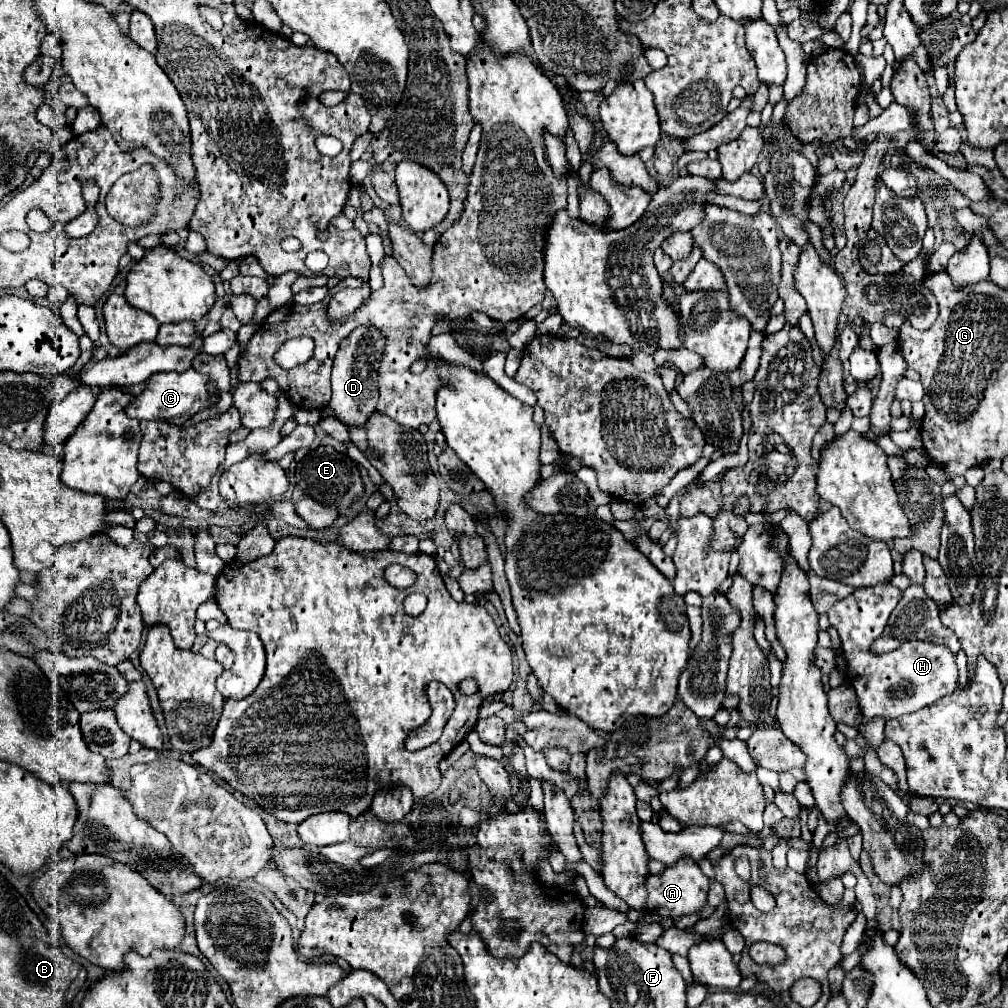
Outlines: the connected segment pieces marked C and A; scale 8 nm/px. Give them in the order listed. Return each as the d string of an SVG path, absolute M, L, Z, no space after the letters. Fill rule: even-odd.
M189 369L185 373L155 373L145 381L147 387L143 389L141 395L133 397L133 403L127 405L125 413L139 421L153 419L153 421L169 421L169 423L183 425L197 411L209 405L211 393L207 391L207 383L209 379L195 369Z
M681 857L675 865L667 865L665 871L659 877L649 875L647 877L647 907L651 913L661 915L661 917L681 917L681 915L689 915L689 913L697 913L705 903L707 903L707 891L709 891L709 879L703 875L703 871L699 869L699 865L689 859L689 857Z

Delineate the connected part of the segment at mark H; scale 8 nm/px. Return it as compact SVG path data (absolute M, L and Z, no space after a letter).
M877 583L873 587L861 587L849 597L839 599L827 613L843 643L847 659L847 679L857 693L861 713L869 719L895 719L905 713L919 711L921 707L931 705L943 695L949 695L957 689L955 655L945 645L937 645L931 641L913 641L885 655L873 655L869 651L871 643L875 641L875 637L881 635L901 597L901 589L897 589L895 585Z

